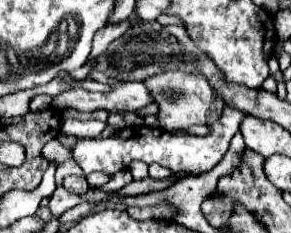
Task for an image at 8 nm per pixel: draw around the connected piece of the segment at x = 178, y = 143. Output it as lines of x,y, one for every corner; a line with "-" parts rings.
224,107
220,121
212,123
208,127
208,135
204,137
194,137
194,135
172,135
160,127
142,127
142,125
130,125
116,135
108,139
82,139
74,147
74,159
78,165
84,169
84,173
94,173
94,171
104,171
108,175
114,175
120,169
130,167
132,161
144,161
144,163
158,163
174,173
188,173
188,175
202,175
208,173
228,151
232,135
238,131
240,121
246,117
244,111

